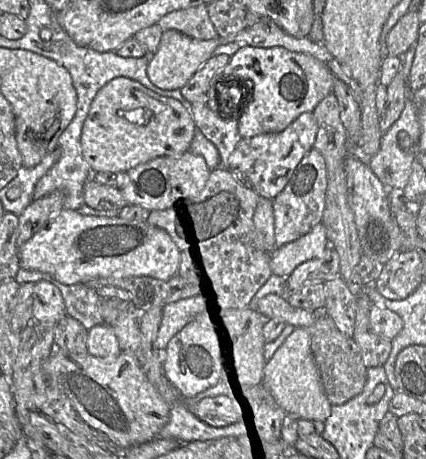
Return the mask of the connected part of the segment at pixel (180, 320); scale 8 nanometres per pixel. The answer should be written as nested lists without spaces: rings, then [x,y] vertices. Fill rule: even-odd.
[[[202,297],[182,299],[162,308],[162,317],[155,340],[155,348],[164,353],[169,341],[180,332],[185,325],[193,322],[205,312]]]

